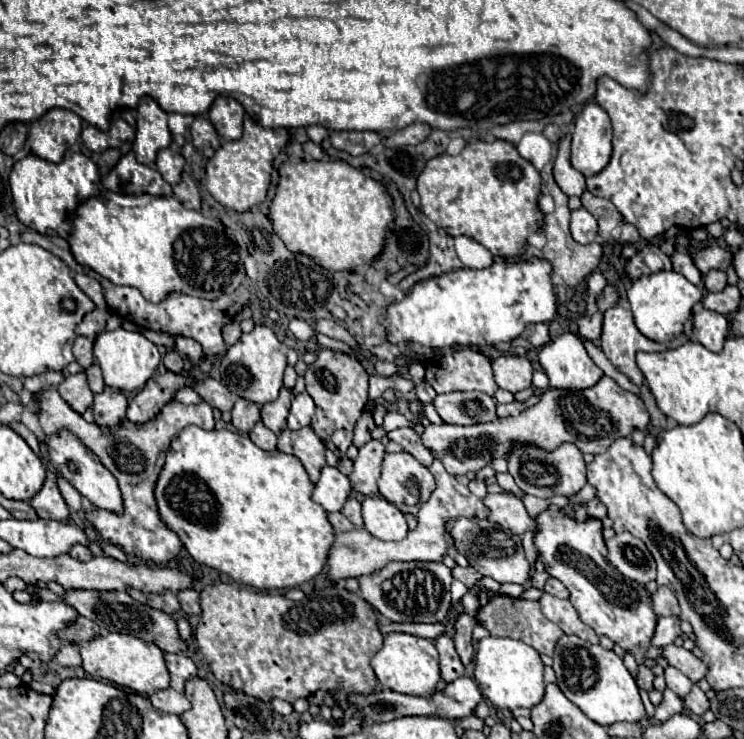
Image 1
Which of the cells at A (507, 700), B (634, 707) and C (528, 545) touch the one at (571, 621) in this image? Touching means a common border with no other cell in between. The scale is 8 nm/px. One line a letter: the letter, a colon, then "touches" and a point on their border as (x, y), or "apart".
A: apart
B: touches (581, 638)
C: apart

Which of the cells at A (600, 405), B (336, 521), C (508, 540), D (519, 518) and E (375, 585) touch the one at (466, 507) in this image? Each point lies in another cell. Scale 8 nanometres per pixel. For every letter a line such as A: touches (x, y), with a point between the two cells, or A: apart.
A: touches (444, 467)
B: touches (345, 530)
C: touches (466, 517)
D: touches (486, 507)
E: touches (399, 561)

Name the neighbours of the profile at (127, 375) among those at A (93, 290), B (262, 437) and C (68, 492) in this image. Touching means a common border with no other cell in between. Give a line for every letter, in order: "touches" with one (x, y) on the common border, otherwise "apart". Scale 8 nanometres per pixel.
A: apart
B: apart
C: apart

